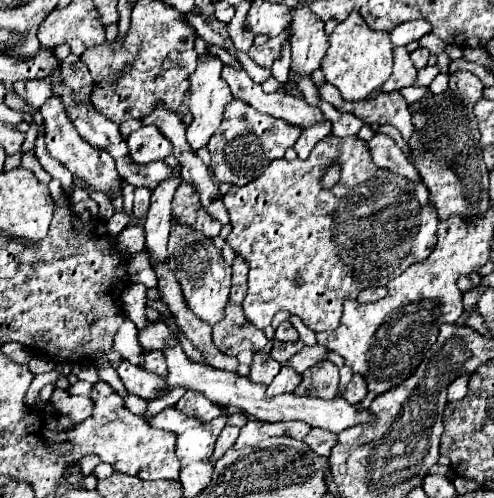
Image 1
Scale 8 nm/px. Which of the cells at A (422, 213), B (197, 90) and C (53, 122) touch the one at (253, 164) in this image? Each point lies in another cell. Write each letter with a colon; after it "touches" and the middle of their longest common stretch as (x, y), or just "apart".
A: touches (258, 175)
B: touches (220, 122)
C: apart

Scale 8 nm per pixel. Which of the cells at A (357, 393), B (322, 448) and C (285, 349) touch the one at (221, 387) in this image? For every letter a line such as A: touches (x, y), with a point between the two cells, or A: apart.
A: touches (348, 401)
B: touches (324, 429)
C: apart

